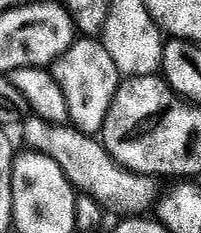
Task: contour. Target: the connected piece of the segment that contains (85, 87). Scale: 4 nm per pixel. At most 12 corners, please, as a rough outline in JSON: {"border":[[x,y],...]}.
{"border":[[76,39],[53,72],[70,124],[98,134],[121,84],[102,40]]}

